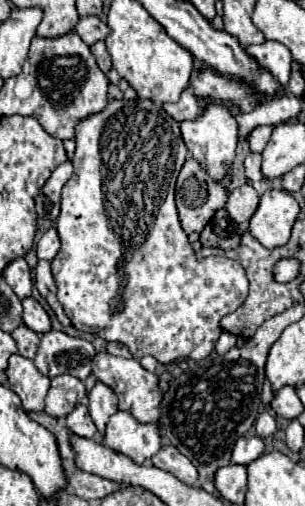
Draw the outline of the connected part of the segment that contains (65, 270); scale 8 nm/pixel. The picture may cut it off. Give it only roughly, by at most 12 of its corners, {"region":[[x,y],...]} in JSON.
{"region":[[163,109],[79,121],[51,261],[79,333],[205,359],[245,271],[197,259]]}

